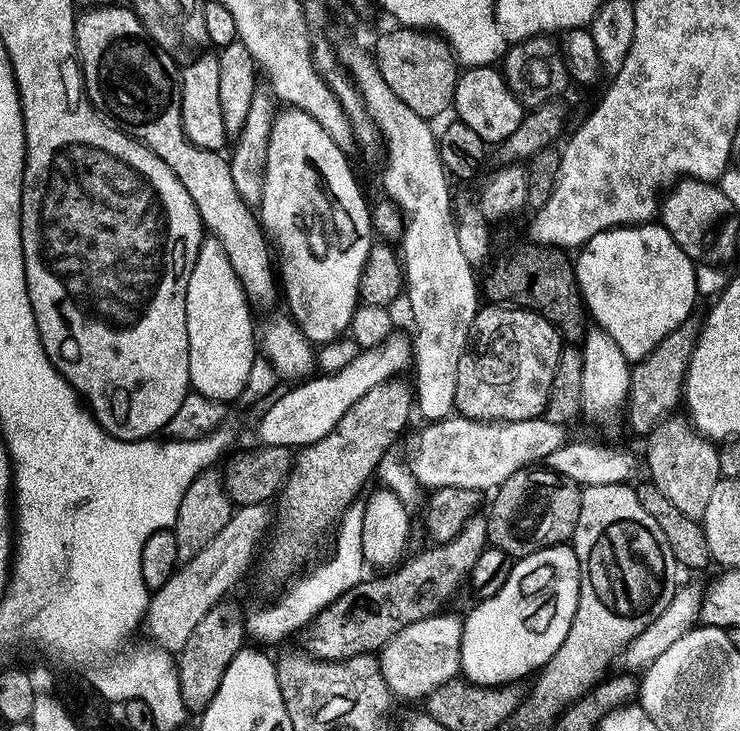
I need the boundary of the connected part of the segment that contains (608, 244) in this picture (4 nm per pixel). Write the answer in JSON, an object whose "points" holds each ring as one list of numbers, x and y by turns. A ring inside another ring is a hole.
{"points":[[641,222,635,226,621,226,619,228,607,228,605,232,599,232,591,236,588,241,579,249,576,264,574,260,574,283,578,289,579,295,582,297,582,303,592,316,596,319,595,323,608,333,610,338,614,338,616,345,622,350,622,354,630,362,637,362,648,356,659,343,669,339,673,335,672,332,688,315,692,312,692,303,698,300,696,291,696,268,692,264,693,257,689,255,685,249,678,246,678,242,674,242,674,238,668,233,667,228,656,222]]}

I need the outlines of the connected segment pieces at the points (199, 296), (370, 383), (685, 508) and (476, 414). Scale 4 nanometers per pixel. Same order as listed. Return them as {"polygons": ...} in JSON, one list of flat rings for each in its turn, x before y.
{"polygons":[[[208,238,199,245,196,265,186,290,188,383,206,398,232,402,247,384,251,364,258,357,258,336,252,333,249,297,230,266,219,241]],[[381,347,361,349,361,352,340,370,305,379,278,397,263,414,258,434,265,447,301,448,316,444,332,432,340,418,362,396,378,383,387,380,388,363,382,361]],[[668,416,648,433,643,441,644,460,648,463,648,472,652,475,649,477,656,489,666,498,670,498,670,502,674,502,674,506,678,506,682,514,700,522,703,521,714,486,718,486,722,479,720,453,714,447,713,441,707,436,701,436,687,419,679,420,677,416]],[[497,302,498,304,485,303,480,311,476,313,474,322,472,323,472,335,470,343,465,351,463,362,457,366,457,394,455,407,458,409,459,415,466,419,487,422,511,422,514,420,530,419,532,417,539,417,544,407,549,407,549,396,552,392,552,379,555,378,557,360,562,349,562,339,559,328,548,319,547,316,533,310,528,306,515,306,511,308,511,303]]]}

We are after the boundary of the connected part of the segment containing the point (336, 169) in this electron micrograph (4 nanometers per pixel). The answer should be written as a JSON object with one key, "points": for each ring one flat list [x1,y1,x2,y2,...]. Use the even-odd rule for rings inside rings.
{"points":[[288,106,283,110,285,112,277,111,272,121,258,219,275,251,277,248,284,259,281,264,279,261,278,272,282,277,282,296,284,292,292,311,291,319,299,325,307,340,313,345,323,346,341,339,351,329,352,316,360,300,364,264,374,243,373,213,360,193,356,176,338,142,302,109]]}

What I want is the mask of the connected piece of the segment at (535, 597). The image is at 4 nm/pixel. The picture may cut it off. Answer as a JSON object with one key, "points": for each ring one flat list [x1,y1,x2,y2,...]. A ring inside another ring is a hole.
{"points":[[571,543,555,544,519,557,502,588,488,600,479,601,477,608,470,609,463,617,464,629,460,644,460,672,463,679,470,684,485,684,487,688,495,688,497,684,523,681,523,676,531,677,544,667,563,642,568,624,576,613,579,593,580,563]]}

